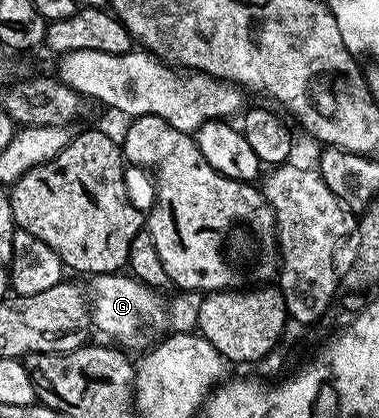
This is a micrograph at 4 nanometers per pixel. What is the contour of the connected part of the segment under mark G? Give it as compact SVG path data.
M119 271L100 273L89 278L88 297L93 328L97 332L99 329L106 336L103 338L122 347L142 340L157 342L168 329L167 302L162 302L144 282L137 281L134 277L125 277L126 275Z

